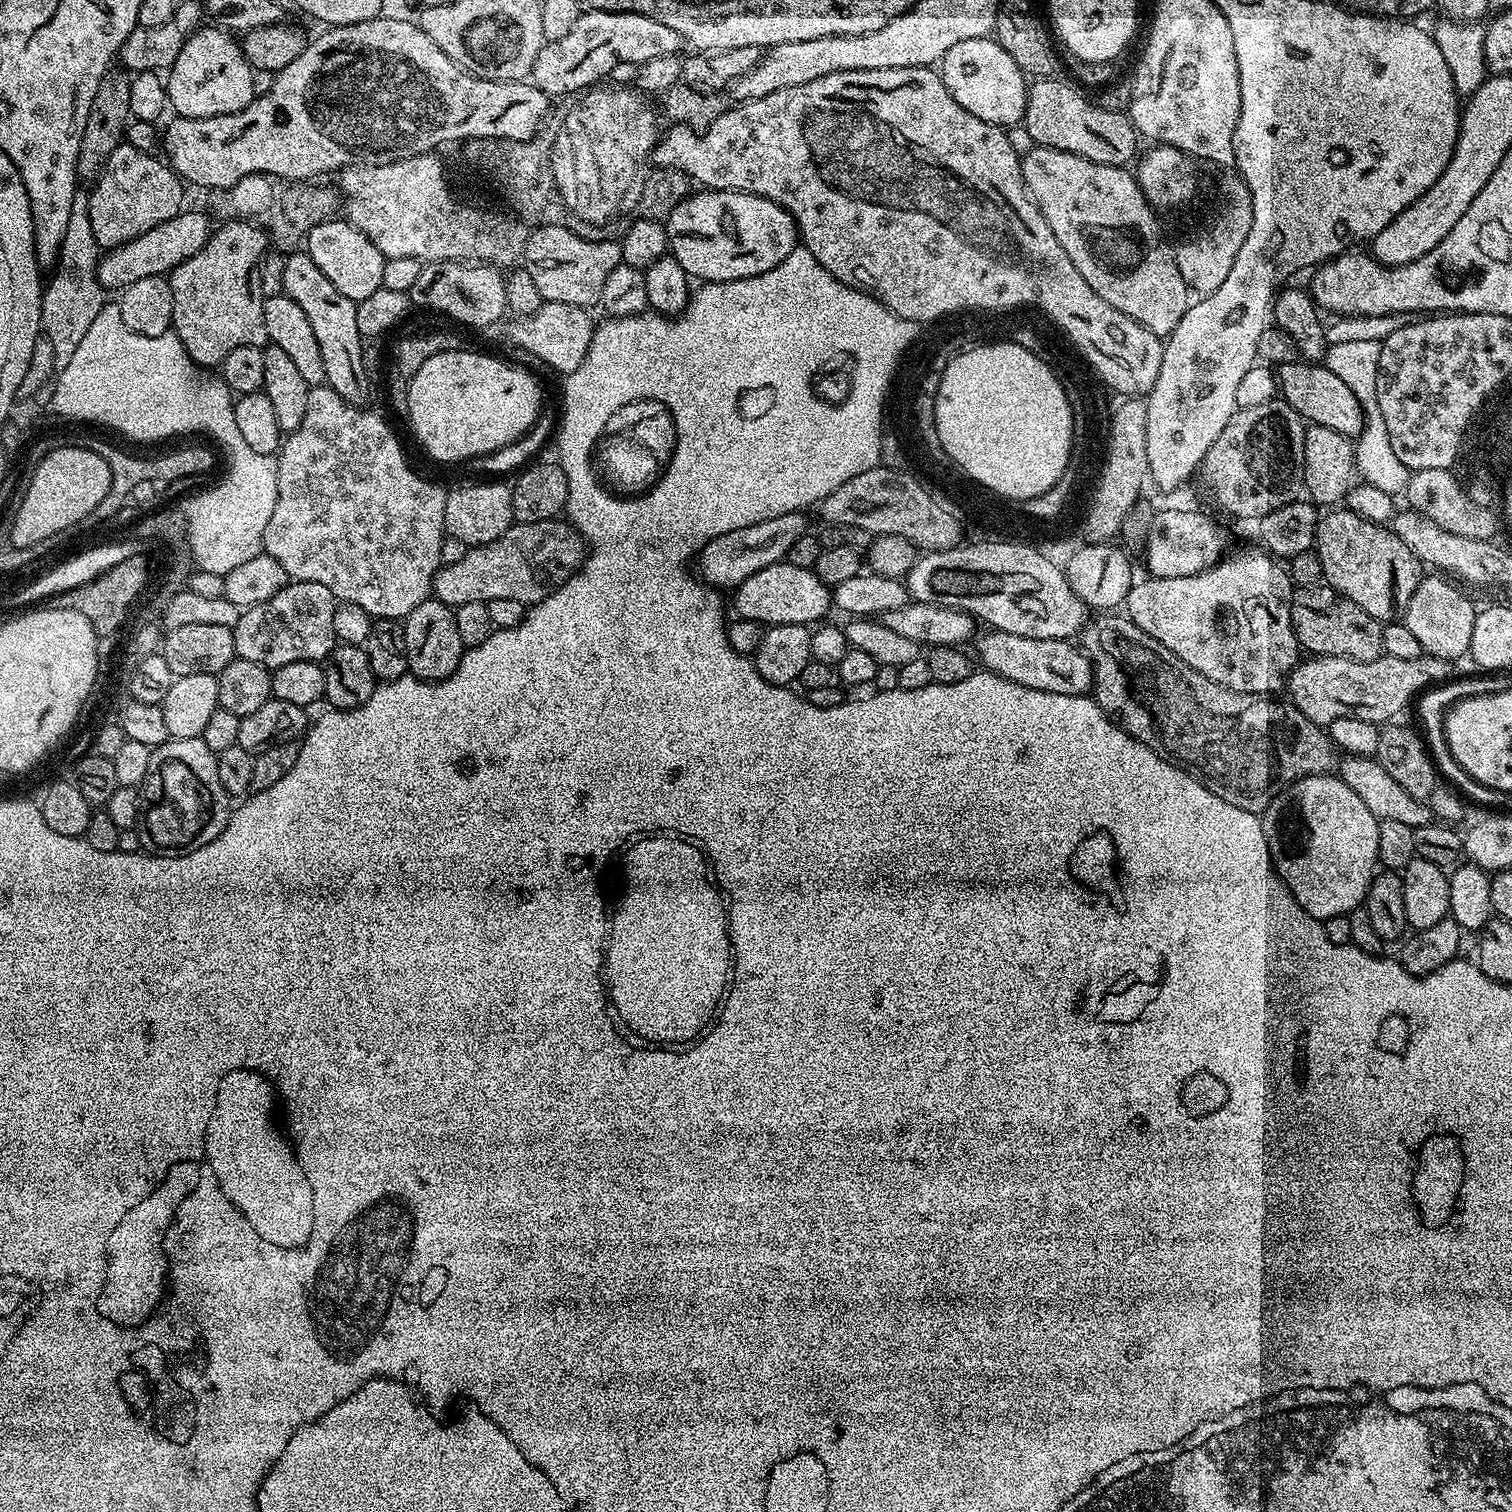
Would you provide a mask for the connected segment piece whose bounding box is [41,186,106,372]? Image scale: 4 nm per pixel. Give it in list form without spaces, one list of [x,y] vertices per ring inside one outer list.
[[[78,186],[75,190],[73,205],[70,208],[69,225],[60,247],[60,256],[51,280],[45,283],[41,302],[41,322],[43,335],[52,342],[54,351],[54,369],[60,371],[74,356],[78,345],[90,330],[91,323],[98,316],[106,303],[106,292],[97,278],[100,247],[94,238],[89,216],[90,190]]]

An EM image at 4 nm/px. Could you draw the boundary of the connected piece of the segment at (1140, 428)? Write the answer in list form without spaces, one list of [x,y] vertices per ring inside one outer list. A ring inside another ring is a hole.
[[[1124,398],[1112,412],[1112,425],[1106,429],[1108,453],[1106,454],[1106,471],[1092,502],[1090,514],[1081,517],[1080,532],[1087,544],[1104,544],[1119,537],[1122,518],[1141,499],[1144,480],[1149,479],[1148,459],[1146,458],[1146,414],[1147,403],[1140,398]]]

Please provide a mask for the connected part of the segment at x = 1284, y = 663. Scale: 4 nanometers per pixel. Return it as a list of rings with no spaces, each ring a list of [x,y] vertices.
[[[1256,548],[1233,551],[1214,567],[1198,574],[1161,580],[1144,578],[1141,584],[1140,581],[1133,583],[1126,601],[1126,615],[1146,630],[1150,638],[1158,638],[1166,650],[1178,654],[1186,666],[1194,666],[1198,674],[1206,674],[1215,684],[1239,692],[1276,694],[1279,688],[1281,691],[1285,687],[1293,668],[1302,660],[1302,649],[1292,625],[1294,585],[1283,563],[1277,562],[1267,551]]]

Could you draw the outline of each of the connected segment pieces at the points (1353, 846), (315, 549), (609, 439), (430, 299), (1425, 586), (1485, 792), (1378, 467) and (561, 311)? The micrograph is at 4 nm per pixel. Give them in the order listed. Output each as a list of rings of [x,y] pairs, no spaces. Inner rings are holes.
[[[1321,774],[1293,780],[1272,797],[1260,821],[1266,834],[1272,865],[1306,914],[1323,922],[1335,916],[1347,916],[1363,905],[1372,878],[1378,871],[1380,821],[1374,814],[1370,814],[1366,802],[1362,802],[1362,798],[1358,798],[1358,794],[1354,794],[1354,790],[1350,790],[1350,786],[1346,786],[1339,775]]]
[[[312,386],[308,389],[306,398],[306,415],[302,418],[302,426],[298,430],[287,433],[281,443],[278,453],[278,502],[274,506],[274,514],[270,514],[270,522],[264,531],[263,551],[270,558],[276,559],[286,574],[292,580],[319,582],[326,586],[337,601],[354,606],[362,606],[369,616],[376,620],[403,621],[404,617],[414,610],[423,600],[429,599],[432,591],[432,580],[440,569],[440,553],[444,531],[444,511],[446,510],[446,492],[440,489],[432,480],[423,480],[414,469],[408,465],[404,457],[404,448],[398,437],[392,433],[392,428],[376,412],[367,412],[364,406],[346,402],[337,392],[327,386]]]
[[[642,394],[640,397],[633,395],[629,400],[619,400],[616,408],[611,408],[608,416],[602,418],[600,429],[592,440],[592,448],[588,448],[590,460],[604,460],[606,448],[616,442],[626,442],[644,450],[654,462],[654,474],[640,488],[628,490],[620,486],[620,494],[610,492],[604,496],[608,496],[608,500],[616,500],[616,504],[636,504],[636,500],[654,495],[656,488],[660,488],[664,480],[668,480],[668,472],[672,472],[676,452],[680,452],[680,423],[671,402],[659,400],[654,394]]]
[[[434,260],[424,264],[422,274],[418,274],[418,279],[415,280],[414,286],[412,287],[410,300],[415,307],[417,304],[417,306],[420,308],[429,308],[429,310],[432,312],[441,312],[442,315],[449,316],[449,318],[452,320],[465,320],[465,322],[468,323],[472,328],[488,328],[491,326],[491,324],[498,323],[499,320],[502,319],[503,316],[506,316],[506,313],[508,312],[508,299],[506,298],[506,286],[504,285],[505,279],[505,273],[496,266],[477,263],[473,263],[471,266],[469,266],[467,263],[459,260]]]
[[[1428,575],[1421,579],[1418,590],[1414,590],[1414,594],[1410,594],[1410,602],[1404,611],[1402,623],[1410,630],[1411,634],[1414,634],[1414,637],[1418,638],[1418,643],[1424,654],[1443,660],[1459,661],[1459,656],[1467,657],[1469,655],[1468,647],[1470,646],[1470,637],[1474,635],[1474,618],[1478,611],[1477,605],[1472,605],[1472,600],[1463,592],[1463,590],[1465,591],[1463,587],[1457,586],[1443,575]]]
[[[1490,674],[1488,678],[1462,678],[1460,680],[1450,680],[1442,685],[1437,685],[1431,689],[1427,689],[1416,702],[1418,706],[1418,716],[1420,718],[1420,725],[1422,735],[1425,739],[1428,750],[1432,755],[1433,763],[1437,767],[1437,771],[1444,777],[1449,779],[1465,797],[1471,798],[1482,803],[1498,806],[1508,800],[1507,795],[1498,791],[1496,788],[1488,788],[1478,783],[1463,767],[1457,762],[1456,759],[1449,753],[1448,741],[1444,734],[1444,722],[1447,715],[1447,710],[1460,700],[1465,700],[1474,696],[1488,696],[1490,693],[1504,692],[1510,686],[1509,680],[1507,681],[1502,674]]]
[[[1340,340],[1329,343],[1322,361],[1350,390],[1354,390],[1354,398],[1358,398],[1360,408],[1364,411],[1364,428],[1355,437],[1356,470],[1363,483],[1378,486],[1378,490],[1386,490],[1393,494],[1403,493],[1408,486],[1410,469],[1394,454],[1394,446],[1390,446],[1390,434],[1386,430],[1386,422],[1382,418],[1382,410],[1376,401],[1376,387],[1380,381],[1380,345],[1377,340]]]
[[[543,301],[534,314],[517,319],[512,328],[513,345],[537,355],[553,372],[567,374],[578,370],[590,350],[594,320],[588,317],[588,308],[579,308],[566,302]]]

